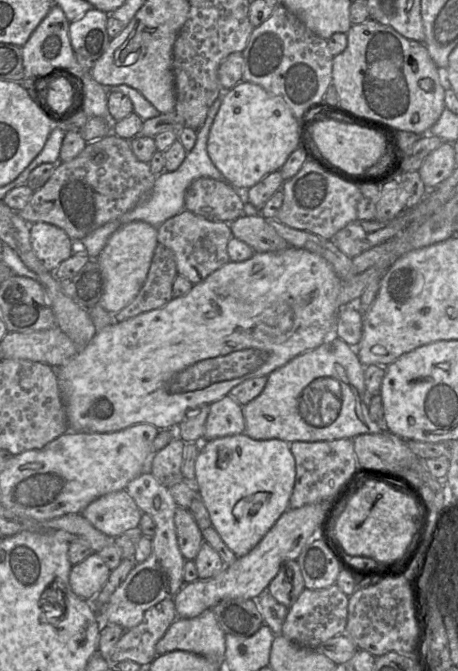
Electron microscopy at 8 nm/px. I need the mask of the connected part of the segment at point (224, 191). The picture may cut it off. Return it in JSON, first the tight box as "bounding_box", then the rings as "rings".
{"bounding_box":[185,180,245,223],"rings":[[[194,180],[185,192],[185,208],[209,221],[231,223],[244,216],[245,196],[226,181]]]}

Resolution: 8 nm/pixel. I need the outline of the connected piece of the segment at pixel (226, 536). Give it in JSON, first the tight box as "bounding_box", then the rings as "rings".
{"bounding_box":[195,433,295,557],"rings":[[[244,433],[204,440],[195,461],[195,488],[209,513],[212,526],[237,557],[248,554],[289,508],[295,481],[290,444],[279,439],[254,440]]]}

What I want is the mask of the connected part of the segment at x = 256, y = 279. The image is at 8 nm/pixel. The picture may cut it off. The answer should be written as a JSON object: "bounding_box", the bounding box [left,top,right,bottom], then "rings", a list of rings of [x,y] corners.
{"bounding_box":[55,246,341,433],"rings":[[[290,246],[276,252],[255,252],[250,259],[241,262],[229,261],[211,273],[204,281],[193,285],[186,295],[173,297],[161,308],[141,313],[124,321],[114,321],[98,330],[92,340],[80,349],[75,357],[55,368],[60,398],[65,409],[70,431],[109,433],[139,423],[152,424],[159,430],[179,425],[189,411],[222,399],[229,395],[233,387],[248,379],[268,376],[298,355],[319,347],[332,334],[335,334],[336,320],[338,318],[337,298],[341,285],[341,279],[326,259],[307,249]]]}

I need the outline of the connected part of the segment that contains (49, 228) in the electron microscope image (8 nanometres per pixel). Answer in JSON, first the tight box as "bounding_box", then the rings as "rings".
{"bounding_box":[30,222,78,272],"rings":[[[46,222],[30,224],[30,240],[35,256],[50,272],[78,249],[63,229]]]}

